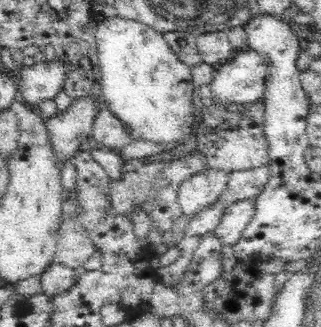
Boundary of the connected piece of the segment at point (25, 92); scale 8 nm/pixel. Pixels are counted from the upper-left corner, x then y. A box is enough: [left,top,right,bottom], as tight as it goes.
[17,61,66,109]

